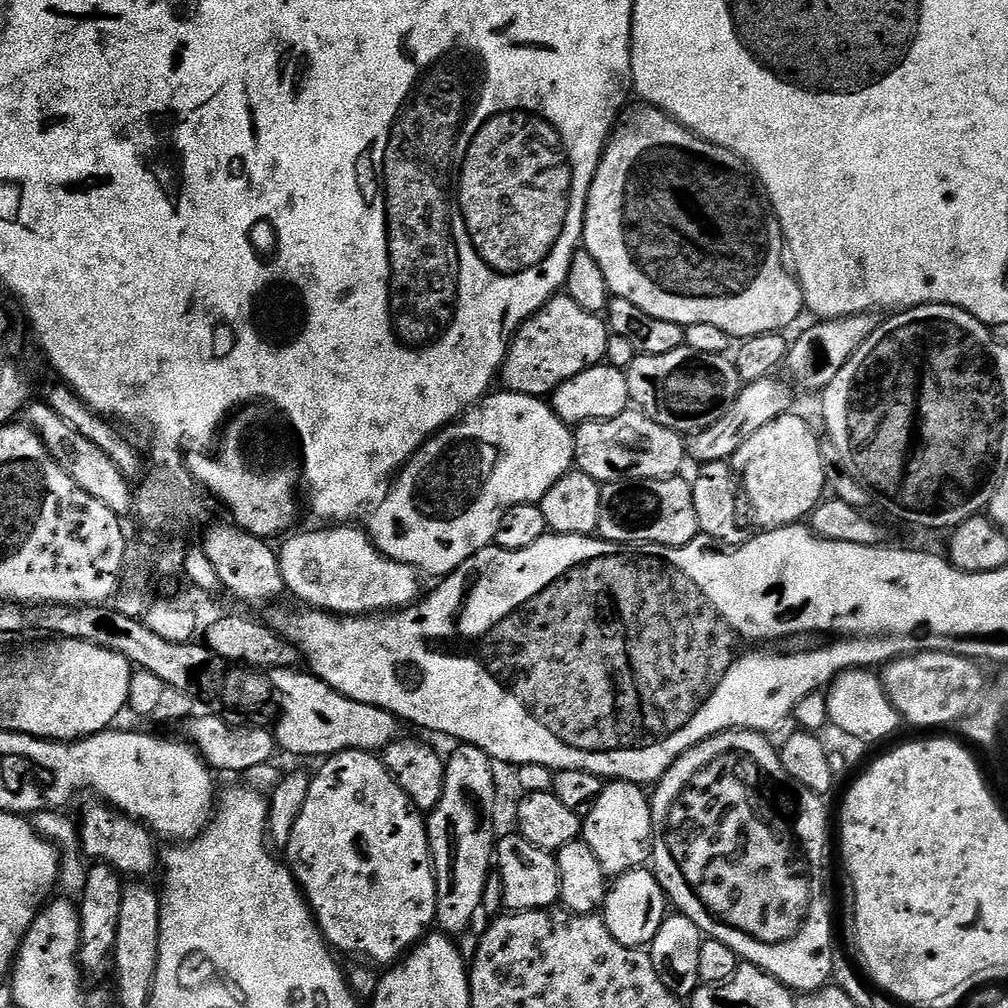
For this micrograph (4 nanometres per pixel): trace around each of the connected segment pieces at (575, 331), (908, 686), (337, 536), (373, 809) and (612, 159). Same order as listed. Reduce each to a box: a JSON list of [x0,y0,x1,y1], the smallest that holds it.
[[499,294,609,397],[882,652,986,728],[278,526,421,616],[286,748,436,966],[583,102,805,341]]

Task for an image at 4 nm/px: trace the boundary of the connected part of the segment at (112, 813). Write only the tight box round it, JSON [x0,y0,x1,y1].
[79,802,158,878]

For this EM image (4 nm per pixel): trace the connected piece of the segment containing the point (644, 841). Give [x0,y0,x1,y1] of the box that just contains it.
[582,780,652,878]

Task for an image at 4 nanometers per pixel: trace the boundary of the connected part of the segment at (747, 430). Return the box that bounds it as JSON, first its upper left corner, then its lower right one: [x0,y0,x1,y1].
[686,378,793,466]

